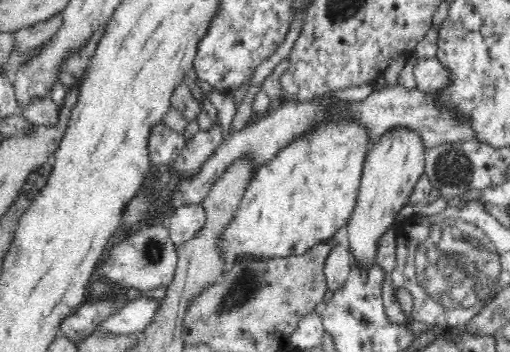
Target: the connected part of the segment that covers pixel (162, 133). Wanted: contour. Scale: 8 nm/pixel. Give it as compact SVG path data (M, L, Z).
M158 122L150 128L147 143L152 165L160 163L170 165L176 162L187 145L183 134L168 128L164 122Z

